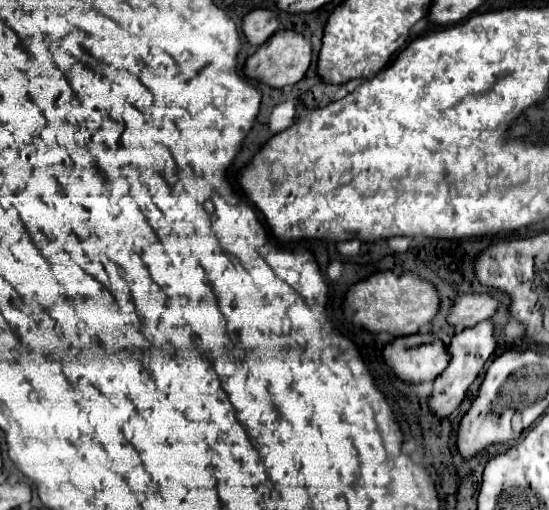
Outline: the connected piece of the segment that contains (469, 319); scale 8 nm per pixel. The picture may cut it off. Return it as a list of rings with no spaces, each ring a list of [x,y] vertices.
[[[458,295],[452,311],[448,313],[448,323],[456,329],[474,327],[476,323],[490,319],[498,309],[500,301],[492,295]]]

